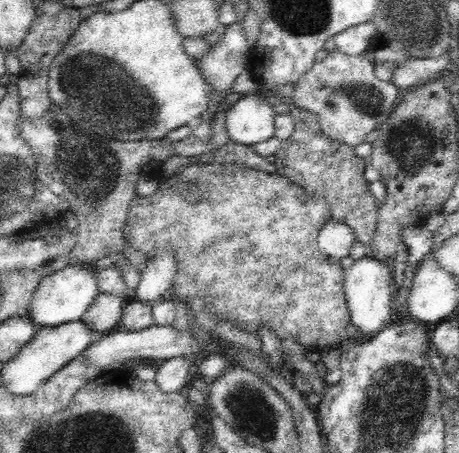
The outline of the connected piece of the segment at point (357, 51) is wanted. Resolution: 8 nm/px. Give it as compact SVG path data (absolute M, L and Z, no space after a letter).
M362 22L357 26L350 26L343 32L333 37L338 51L349 55L360 55L373 48L372 38L376 34L375 25L370 22Z

